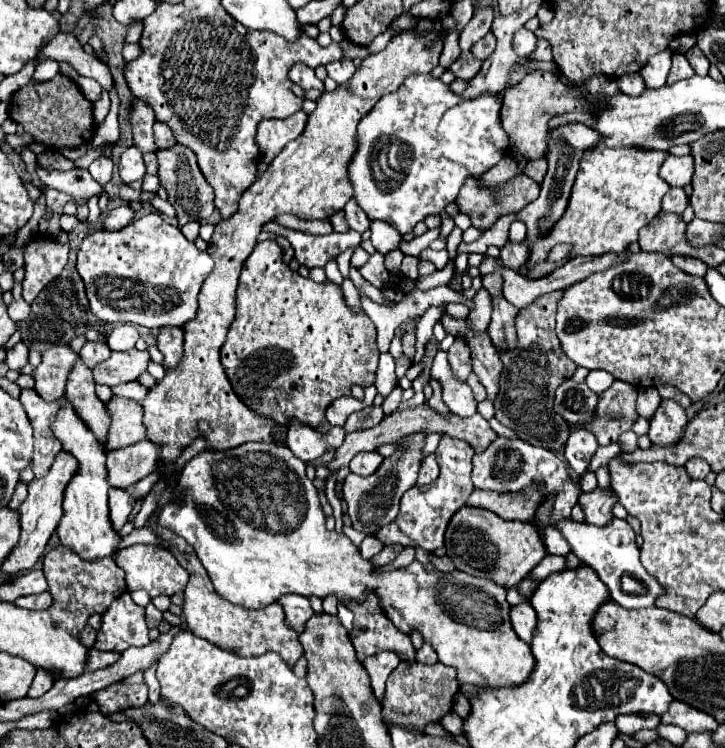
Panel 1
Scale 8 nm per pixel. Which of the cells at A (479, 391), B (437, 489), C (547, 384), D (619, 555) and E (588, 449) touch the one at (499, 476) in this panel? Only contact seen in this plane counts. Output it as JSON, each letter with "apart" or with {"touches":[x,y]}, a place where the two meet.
{"A":"apart","B":{"touches":[472,471]},"C":{"touches":[536,445]},"D":{"touches":[563,534]},"E":{"touches":[569,468]}}

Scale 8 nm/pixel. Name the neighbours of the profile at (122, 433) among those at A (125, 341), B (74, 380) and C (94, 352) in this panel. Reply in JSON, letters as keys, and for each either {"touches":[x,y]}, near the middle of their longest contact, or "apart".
{"A":"apart","B":{"touches":[108,425]},"C":"apart"}

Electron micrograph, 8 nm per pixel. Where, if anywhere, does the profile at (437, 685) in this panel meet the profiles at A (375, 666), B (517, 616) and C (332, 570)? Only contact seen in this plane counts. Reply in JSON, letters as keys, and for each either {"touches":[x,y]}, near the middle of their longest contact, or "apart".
{"A":{"touches":[386,681]},"B":"apart","C":{"touches":[451,667]}}

